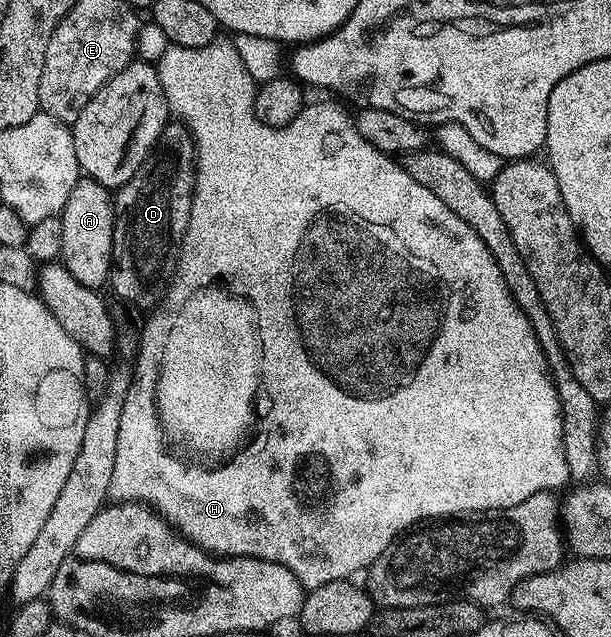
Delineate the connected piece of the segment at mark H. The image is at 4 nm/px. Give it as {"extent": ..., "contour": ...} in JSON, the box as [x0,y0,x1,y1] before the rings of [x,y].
{"extent":[110,38,571,590],"contour":[[[217,38],[217,39],[216,39],[216,40],[215,40],[215,41],[214,41],[214,42],[212,42],[212,43],[211,43],[211,44],[210,44],[210,45],[209,45],[209,46],[201,46],[201,47],[200,47],[200,48],[186,48],[186,47],[185,47],[185,46],[177,46],[177,45],[176,45],[176,44],[171,44],[171,45],[170,45],[170,46],[168,46],[168,48],[167,48],[167,49],[166,49],[166,50],[165,50],[165,54],[161,54],[161,58],[160,58],[160,59],[159,59],[159,60],[158,60],[158,61],[157,61],[157,67],[158,67],[158,70],[159,70],[159,77],[160,77],[160,78],[161,78],[161,90],[162,90],[162,91],[163,91],[163,93],[164,93],[164,94],[165,94],[165,95],[167,95],[167,106],[168,106],[168,109],[170,109],[170,111],[171,111],[171,112],[172,112],[172,113],[174,113],[174,115],[175,115],[175,112],[176,112],[176,114],[177,114],[177,115],[179,115],[179,116],[176,116],[176,117],[178,117],[178,119],[179,119],[179,120],[180,120],[180,121],[182,121],[182,123],[184,123],[184,124],[186,124],[186,125],[188,125],[188,126],[189,126],[189,127],[190,127],[190,130],[191,130],[191,136],[192,136],[192,138],[193,138],[193,139],[195,139],[195,193],[194,193],[194,194],[193,194],[193,202],[192,202],[192,203],[191,203],[191,213],[190,213],[190,214],[189,214],[189,222],[188,222],[188,223],[187,223],[187,229],[186,229],[186,230],[185,230],[185,234],[184,234],[184,235],[183,235],[183,244],[182,244],[182,245],[181,245],[181,246],[180,246],[180,247],[179,247],[179,258],[178,258],[178,261],[177,261],[177,267],[176,267],[176,269],[175,269],[175,274],[174,274],[174,277],[173,277],[173,279],[172,279],[172,281],[171,281],[171,283],[170,283],[170,285],[169,285],[169,287],[168,287],[168,289],[167,289],[167,291],[166,291],[166,293],[165,293],[165,295],[164,295],[164,296],[163,296],[163,297],[162,297],[162,300],[161,300],[161,303],[160,303],[160,304],[159,304],[159,305],[158,305],[158,307],[156,307],[156,308],[155,308],[155,309],[154,309],[154,311],[152,311],[152,312],[151,312],[151,313],[150,313],[150,315],[148,315],[148,316],[151,316],[151,315],[152,315],[152,316],[151,316],[151,317],[149,317],[149,318],[148,318],[148,320],[147,320],[147,325],[145,325],[145,326],[144,326],[144,328],[143,328],[143,337],[141,337],[141,338],[140,338],[140,340],[139,340],[139,357],[137,357],[137,358],[136,358],[136,360],[135,360],[135,364],[134,364],[134,363],[133,363],[133,379],[132,379],[132,381],[131,381],[131,389],[130,389],[130,390],[128,390],[128,391],[127,391],[127,397],[126,397],[126,398],[125,398],[125,406],[124,406],[124,407],[123,407],[123,409],[122,409],[122,410],[121,410],[121,426],[120,426],[120,427],[119,427],[119,433],[118,433],[118,434],[117,434],[117,444],[118,444],[118,446],[117,446],[117,460],[118,460],[118,462],[117,462],[117,464],[116,464],[116,465],[115,465],[115,473],[114,473],[114,474],[113,474],[113,482],[112,482],[112,483],[111,483],[111,494],[110,494],[110,499],[111,499],[111,500],[112,500],[112,501],[115,501],[115,502],[142,502],[142,503],[144,503],[144,504],[146,504],[146,505],[148,505],[148,506],[150,506],[150,507],[152,507],[152,508],[154,508],[154,509],[155,509],[155,511],[156,511],[156,512],[158,512],[158,513],[159,513],[159,515],[160,515],[160,516],[162,516],[162,517],[163,517],[163,519],[164,519],[164,520],[166,520],[166,521],[167,521],[167,523],[168,523],[168,524],[170,524],[170,525],[171,525],[171,527],[172,527],[172,528],[174,528],[174,529],[175,529],[175,531],[176,531],[176,532],[178,532],[178,533],[179,533],[179,535],[180,535],[180,536],[184,536],[184,537],[185,537],[185,539],[186,539],[186,540],[190,540],[190,541],[191,541],[191,543],[193,543],[193,544],[195,544],[195,545],[197,545],[197,546],[198,546],[198,548],[203,548],[203,549],[205,549],[205,551],[206,551],[206,552],[210,552],[210,553],[212,553],[212,554],[214,554],[214,555],[217,555],[217,556],[252,556],[252,557],[253,557],[253,558],[261,558],[261,559],[262,559],[262,560],[268,560],[268,561],[269,561],[269,562],[277,562],[277,563],[278,563],[278,564],[284,564],[284,565],[285,565],[285,566],[286,566],[286,567],[287,567],[287,568],[288,568],[288,569],[289,569],[289,570],[293,570],[293,574],[294,574],[294,575],[295,575],[295,577],[297,577],[297,578],[298,578],[298,579],[299,579],[299,580],[300,580],[300,582],[302,582],[302,584],[303,584],[303,586],[304,586],[304,589],[307,589],[307,590],[310,590],[310,589],[312,589],[312,588],[320,588],[320,587],[321,587],[321,586],[325,586],[325,585],[326,585],[326,584],[328,584],[328,583],[329,583],[329,582],[333,582],[333,581],[334,581],[334,580],[345,580],[345,579],[348,579],[348,578],[351,578],[351,577],[354,577],[354,575],[353,575],[353,574],[354,574],[354,572],[359,572],[359,571],[360,571],[360,572],[359,572],[359,573],[362,573],[362,572],[363,572],[363,571],[364,571],[364,570],[366,570],[366,569],[368,569],[368,568],[370,568],[370,567],[371,567],[371,563],[372,563],[372,562],[373,562],[373,561],[375,561],[375,559],[377,559],[377,557],[378,557],[378,556],[379,556],[379,555],[380,555],[380,554],[381,554],[381,553],[383,553],[383,551],[384,551],[384,550],[385,550],[385,546],[389,546],[389,545],[390,545],[390,544],[392,544],[392,542],[394,542],[394,541],[395,541],[395,539],[396,539],[396,538],[398,538],[398,536],[400,536],[400,534],[402,534],[402,533],[404,533],[404,532],[406,532],[406,531],[407,531],[407,529],[408,529],[408,528],[410,528],[410,527],[412,527],[412,526],[415,526],[415,525],[418,525],[418,524],[419,524],[419,523],[420,523],[420,522],[427,522],[427,521],[430,521],[430,520],[431,520],[431,519],[432,519],[432,518],[459,518],[459,517],[462,517],[462,516],[463,516],[463,515],[464,515],[464,514],[487,514],[487,513],[490,513],[490,512],[487,512],[487,511],[489,511],[489,510],[490,510],[490,508],[504,508],[504,510],[510,510],[510,509],[512,509],[512,508],[517,508],[517,507],[519,507],[519,505],[520,505],[520,504],[525,504],[525,503],[528,503],[528,502],[531,502],[531,501],[534,501],[534,500],[535,500],[535,499],[536,499],[536,497],[535,497],[535,495],[537,495],[537,494],[538,494],[538,492],[543,492],[543,493],[542,493],[542,494],[547,494],[547,493],[550,493],[550,492],[551,492],[551,491],[552,491],[552,490],[559,490],[559,489],[555,489],[555,488],[559,488],[559,487],[561,487],[561,486],[562,486],[562,484],[563,484],[563,483],[565,483],[565,482],[566,482],[566,483],[568,483],[568,481],[570,481],[570,480],[571,480],[571,475],[570,475],[570,474],[569,474],[569,468],[568,468],[568,466],[567,466],[567,463],[566,463],[566,462],[565,462],[565,450],[564,450],[564,449],[563,449],[563,415],[562,415],[562,414],[561,414],[561,406],[560,406],[560,405],[559,405],[559,395],[558,395],[558,394],[557,394],[557,390],[556,390],[556,389],[555,389],[555,384],[554,384],[554,383],[553,383],[553,381],[552,381],[552,380],[551,380],[551,373],[550,373],[550,372],[548,372],[548,371],[547,371],[547,359],[546,359],[546,358],[545,358],[545,354],[544,354],[544,353],[543,353],[543,351],[542,351],[542,350],[541,350],[541,346],[540,346],[540,345],[539,345],[539,343],[538,343],[538,342],[537,342],[537,334],[533,334],[533,326],[529,326],[529,318],[525,318],[525,314],[524,314],[524,313],[523,313],[523,311],[522,311],[522,310],[521,310],[521,306],[517,306],[517,302],[515,302],[515,301],[514,301],[514,300],[513,300],[513,294],[509,294],[509,286],[508,286],[508,285],[507,285],[507,283],[506,283],[506,282],[505,282],[505,278],[503,278],[503,277],[502,277],[502,276],[501,276],[501,270],[499,270],[499,269],[498,269],[498,268],[497,268],[497,262],[496,262],[496,261],[495,261],[495,259],[494,259],[494,258],[493,258],[493,254],[491,254],[491,253],[490,253],[490,252],[489,252],[489,250],[488,250],[488,249],[487,249],[487,247],[486,247],[486,246],[485,246],[485,242],[481,242],[481,238],[480,238],[480,237],[479,237],[479,236],[478,236],[478,234],[476,234],[476,233],[475,233],[475,232],[474,232],[474,230],[473,230],[473,229],[472,229],[472,228],[471,228],[471,227],[470,227],[470,226],[468,226],[468,225],[467,225],[467,224],[466,224],[466,223],[465,223],[465,222],[463,222],[463,221],[462,221],[462,220],[461,220],[461,218],[457,218],[457,214],[453,214],[453,210],[449,210],[449,206],[445,206],[445,202],[441,202],[441,198],[437,198],[437,194],[433,194],[433,193],[432,193],[432,192],[430,192],[430,191],[429,191],[429,190],[425,190],[425,186],[421,186],[421,185],[420,185],[420,184],[419,184],[419,183],[418,183],[418,182],[416,182],[416,181],[415,181],[415,180],[414,180],[414,179],[413,179],[413,178],[409,178],[409,174],[408,174],[408,173],[407,173],[407,170],[406,170],[406,168],[404,168],[404,167],[403,167],[403,165],[402,165],[402,163],[400,163],[400,161],[399,161],[399,160],[398,160],[398,159],[395,159],[395,158],[392,158],[392,157],[391,157],[391,156],[390,156],[390,155],[387,155],[387,154],[386,154],[386,153],[384,153],[384,152],[379,152],[379,151],[378,151],[378,150],[377,150],[377,149],[375,149],[375,148],[374,148],[374,147],[373,147],[373,146],[372,146],[372,145],[371,145],[371,144],[370,144],[370,142],[369,142],[369,141],[366,141],[366,140],[365,140],[365,138],[363,138],[363,137],[362,137],[362,136],[361,136],[361,134],[360,134],[360,133],[359,133],[359,132],[357,132],[357,131],[356,131],[356,130],[355,130],[355,128],[354,128],[354,127],[353,127],[353,124],[352,124],[352,121],[351,121],[351,120],[350,120],[350,119],[349,119],[349,118],[348,118],[348,121],[347,121],[347,116],[346,116],[346,114],[345,114],[345,113],[343,113],[343,112],[342,112],[342,110],[341,110],[341,109],[339,109],[339,108],[311,108],[311,106],[304,106],[304,107],[303,107],[303,109],[302,109],[302,110],[301,110],[301,111],[299,111],[299,113],[298,113],[298,114],[297,114],[297,118],[293,118],[293,122],[289,122],[289,126],[285,126],[285,127],[284,127],[284,128],[274,128],[274,127],[273,127],[273,126],[265,126],[265,125],[264,125],[264,124],[263,124],[263,123],[262,123],[262,122],[260,122],[260,121],[259,121],[259,119],[258,119],[258,118],[256,118],[256,116],[255,116],[255,90],[256,90],[256,85],[255,85],[255,84],[254,84],[254,83],[252,83],[252,84],[251,84],[251,80],[252,80],[252,77],[251,77],[251,76],[250,76],[250,75],[249,75],[249,73],[248,73],[248,72],[247,72],[247,70],[246,70],[246,68],[239,68],[239,61],[240,61],[240,60],[235,60],[235,56],[231,56],[231,49],[232,49],[232,48],[233,48],[233,47],[234,47],[234,46],[235,46],[235,45],[234,45],[234,43],[232,43],[232,41],[231,41],[231,40],[230,40],[230,39],[227,39],[227,40],[223,40],[223,39],[224,39],[224,38]]]}

